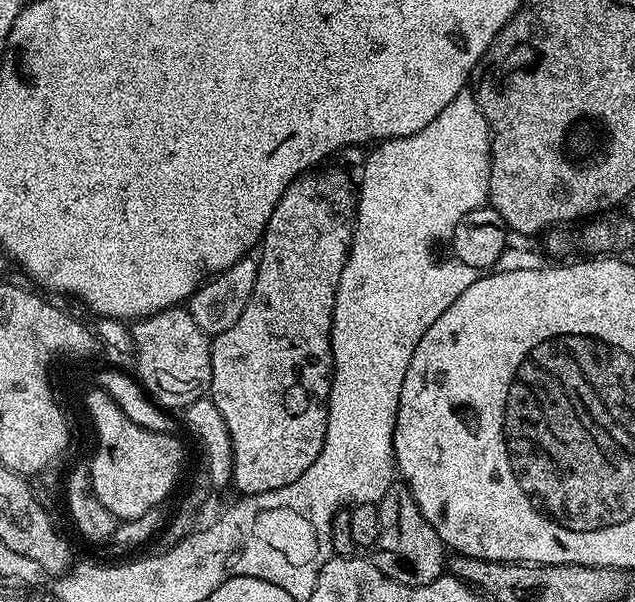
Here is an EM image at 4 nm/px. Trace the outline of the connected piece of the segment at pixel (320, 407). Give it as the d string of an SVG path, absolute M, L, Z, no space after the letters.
M311 171L297 177L285 195L281 195L257 253L259 270L253 295L245 311L241 311L241 319L237 319L229 331L214 334L211 341L209 396L217 411L221 411L225 427L229 427L233 447L231 480L243 495L264 493L301 479L325 443L333 368L333 307L337 283L347 262L357 197L352 190L351 193L347 190L345 174L319 172L323 171Z

